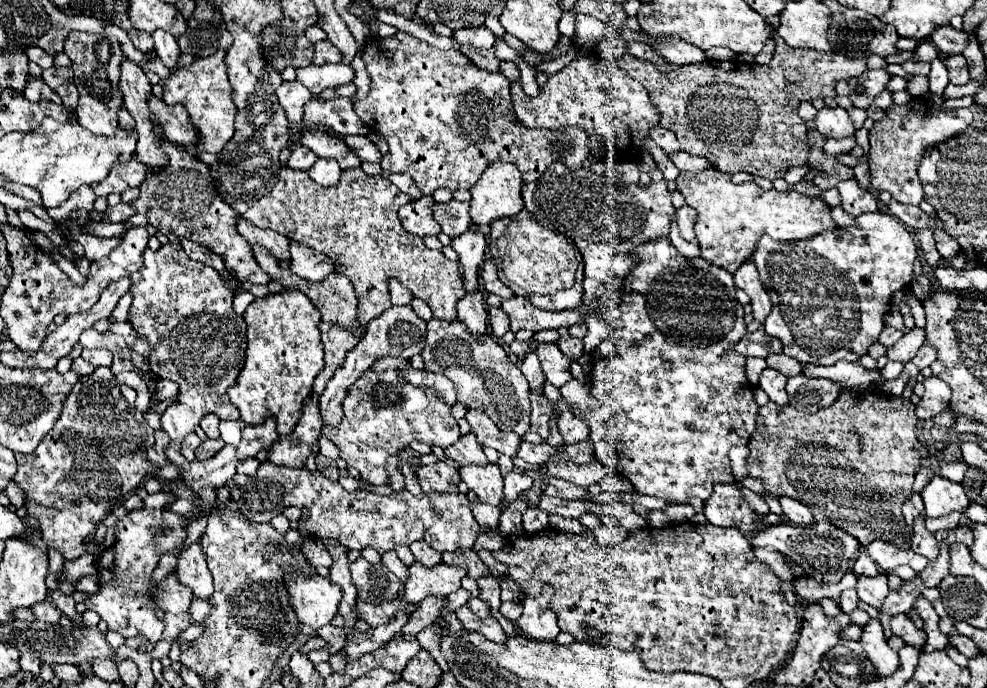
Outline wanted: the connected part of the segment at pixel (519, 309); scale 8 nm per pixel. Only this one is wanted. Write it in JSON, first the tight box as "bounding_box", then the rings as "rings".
{"bounding_box":[501,296,583,332],"rings":[[[511,296],[509,300],[503,300],[501,308],[509,316],[513,332],[517,330],[539,332],[545,328],[561,328],[561,326],[573,326],[583,322],[583,314],[579,312],[579,308],[547,312],[535,308],[525,296]]]}

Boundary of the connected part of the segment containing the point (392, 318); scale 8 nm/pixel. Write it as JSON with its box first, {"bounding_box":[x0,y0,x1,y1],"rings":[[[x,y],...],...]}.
{"bounding_box":[319,306,427,429],"rings":[[[391,306],[389,310],[385,310],[381,316],[377,316],[375,320],[371,320],[367,324],[367,332],[365,338],[361,338],[361,342],[345,356],[343,360],[343,368],[339,372],[335,372],[335,376],[331,378],[331,382],[327,384],[323,398],[319,400],[320,413],[323,418],[323,427],[336,429],[343,418],[343,396],[347,394],[347,390],[351,388],[351,384],[365,372],[369,370],[369,366],[373,364],[373,360],[381,358],[381,356],[397,356],[397,358],[411,358],[415,354],[421,354],[423,346],[425,346],[425,334],[427,332],[427,322],[421,320],[411,306]]]}

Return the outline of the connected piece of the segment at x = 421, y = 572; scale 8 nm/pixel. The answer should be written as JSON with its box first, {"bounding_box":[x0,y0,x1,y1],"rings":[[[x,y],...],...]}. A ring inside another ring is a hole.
{"bounding_box":[403,562,467,604],"rings":[[[439,562],[435,568],[423,568],[423,564],[411,564],[409,576],[405,580],[403,600],[409,604],[419,604],[425,596],[449,596],[461,588],[461,578],[467,574],[465,568],[447,566]]]}

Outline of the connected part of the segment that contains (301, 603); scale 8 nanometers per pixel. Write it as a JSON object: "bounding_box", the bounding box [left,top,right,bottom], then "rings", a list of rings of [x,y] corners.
{"bounding_box":[283,570,341,630],"rings":[[[291,570],[287,580],[283,580],[283,586],[287,588],[291,608],[299,622],[319,630],[337,614],[341,590],[327,578],[319,574],[305,576],[303,572]]]}

